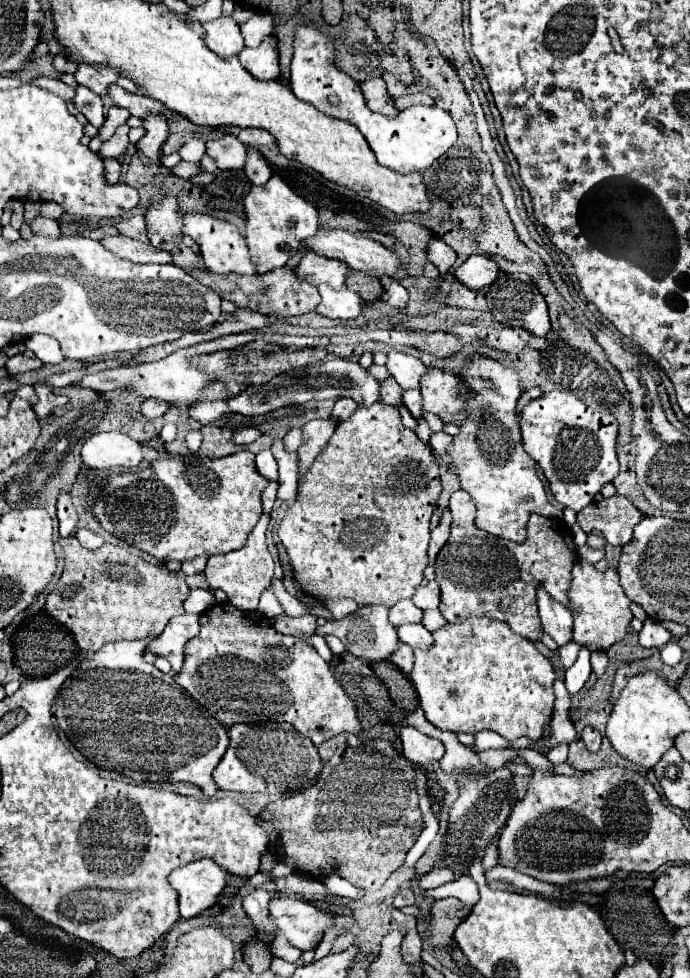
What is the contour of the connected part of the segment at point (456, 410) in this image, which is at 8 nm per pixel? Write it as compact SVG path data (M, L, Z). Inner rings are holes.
M439 368L427 370L427 374L421 378L423 408L431 414L437 414L445 424L461 426L467 418L461 386L463 382L455 374Z

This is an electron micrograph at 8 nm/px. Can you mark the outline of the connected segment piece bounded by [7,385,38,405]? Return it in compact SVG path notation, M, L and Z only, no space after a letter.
M30 385L21 386L21 388L19 388L16 392L7 394L9 401L11 401L15 396L27 400L32 405L38 400L34 387Z

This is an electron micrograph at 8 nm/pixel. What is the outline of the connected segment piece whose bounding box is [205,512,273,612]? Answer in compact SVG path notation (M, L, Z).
M263 512L259 516L257 526L249 532L249 538L243 544L243 548L231 550L227 554L217 554L217 556L211 556L207 560L205 576L207 576L209 586L213 590L215 588L225 590L227 596L229 596L229 604L233 604L239 610L247 610L247 612L257 610L259 596L265 592L265 588L271 584L271 578L273 578L273 558L271 558L271 554L267 550L267 544L265 544L267 524L269 524L269 514Z

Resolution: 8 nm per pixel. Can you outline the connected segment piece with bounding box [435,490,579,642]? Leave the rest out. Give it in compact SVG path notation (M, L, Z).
M463 490L451 496L449 510L453 514L451 536L435 562L435 574L441 586L441 614L447 622L461 622L471 616L495 618L509 624L523 638L537 642L543 628L535 608L535 588L547 588L551 598L571 610L567 592L571 586L571 570L579 556L571 528L559 518L533 514L527 526L527 540L517 544L479 530L475 526L475 502Z

